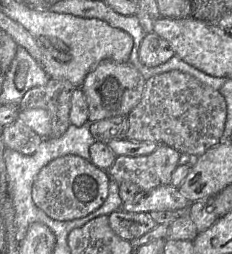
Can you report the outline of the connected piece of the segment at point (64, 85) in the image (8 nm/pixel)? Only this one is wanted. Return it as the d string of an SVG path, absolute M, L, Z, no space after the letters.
M50 78L43 86L25 92L19 110L42 108L50 115L51 131L47 138L61 137L71 125L69 112L71 96L76 87L67 80Z

